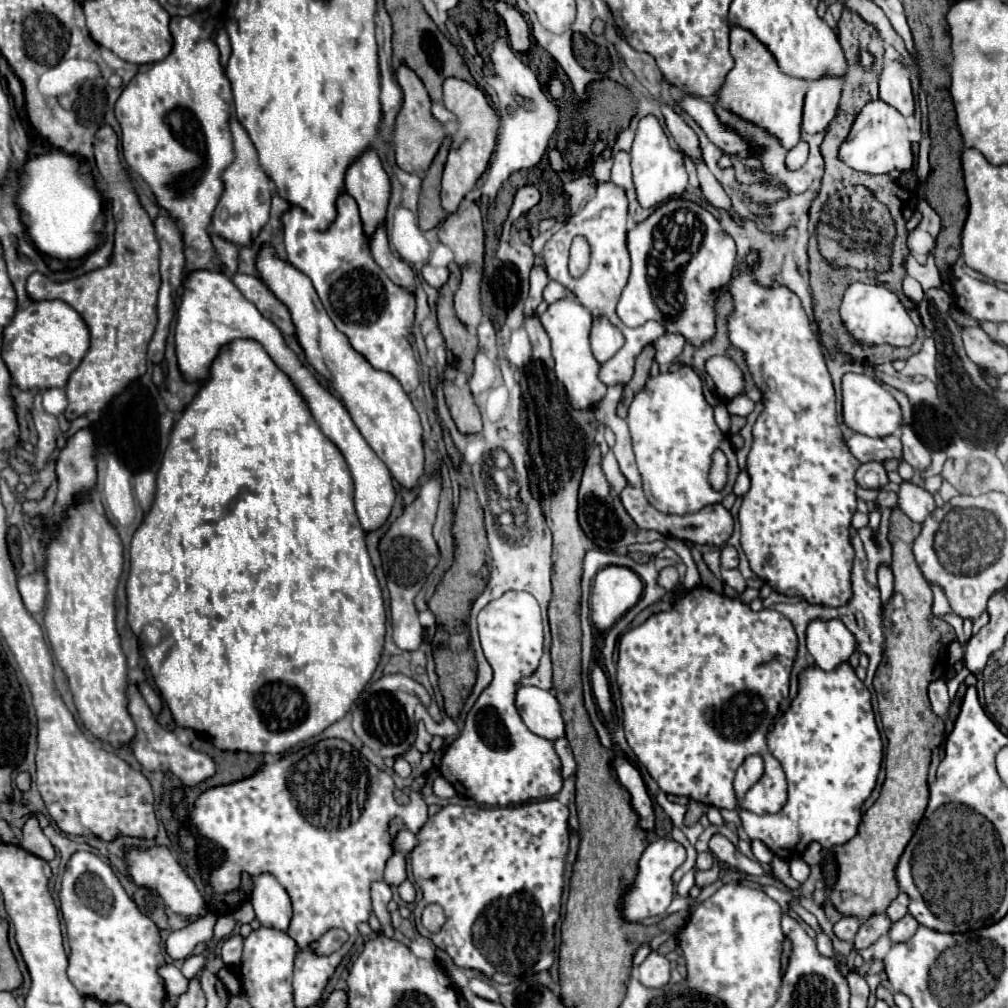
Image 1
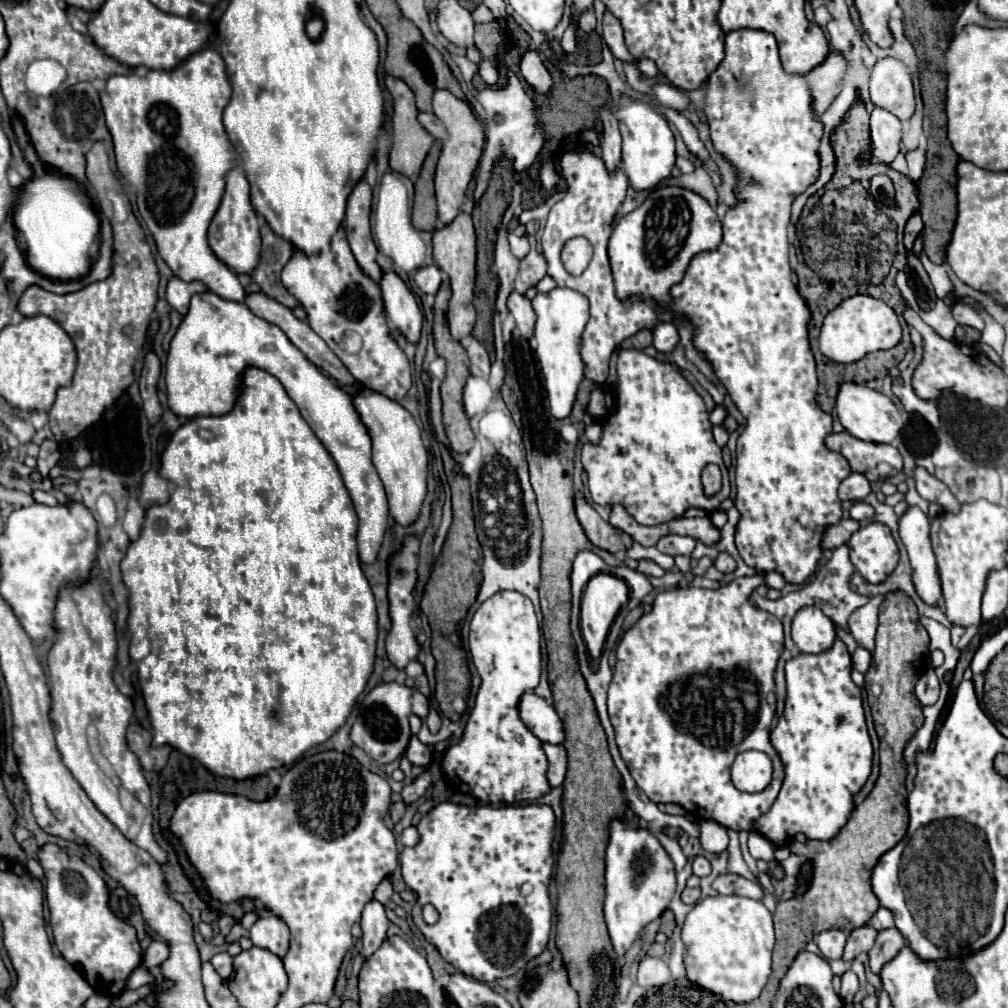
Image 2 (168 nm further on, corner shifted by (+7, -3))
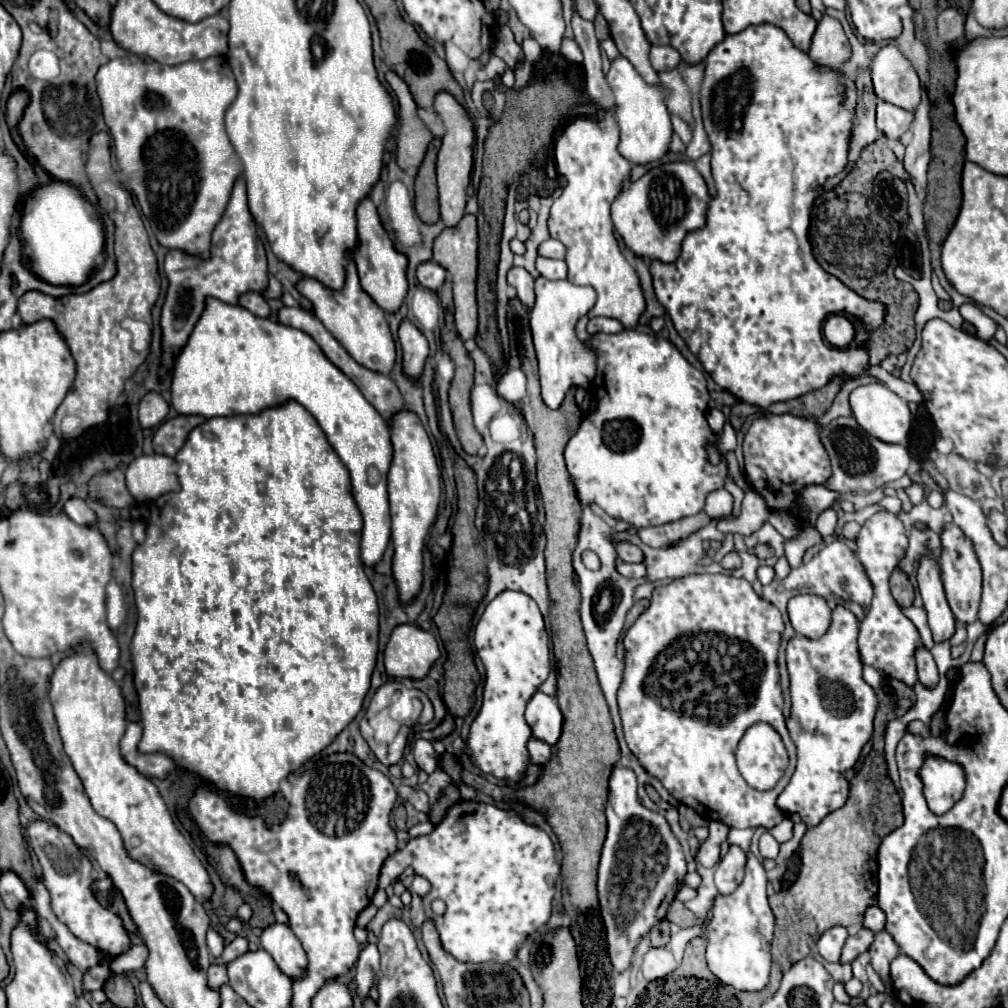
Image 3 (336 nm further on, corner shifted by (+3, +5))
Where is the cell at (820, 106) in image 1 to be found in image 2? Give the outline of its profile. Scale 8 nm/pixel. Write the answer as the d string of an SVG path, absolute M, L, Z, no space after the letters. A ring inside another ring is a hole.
M832 50L824 64L816 66L812 72L806 74L808 86L812 90L812 110L816 116L822 116L830 108L834 98L840 94L844 72L844 58Z

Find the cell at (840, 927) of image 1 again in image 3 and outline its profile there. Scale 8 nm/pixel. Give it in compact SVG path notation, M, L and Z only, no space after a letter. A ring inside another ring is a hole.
M834 926L834 928L826 930L820 936L820 940L818 940L818 952L820 952L820 956L826 962L838 962L846 938L848 938L848 932L846 932L844 926Z

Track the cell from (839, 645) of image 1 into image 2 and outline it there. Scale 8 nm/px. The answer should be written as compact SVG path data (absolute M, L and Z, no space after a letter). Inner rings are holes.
M802 608L792 622L792 640L804 654L822 654L832 648L836 628L820 608Z

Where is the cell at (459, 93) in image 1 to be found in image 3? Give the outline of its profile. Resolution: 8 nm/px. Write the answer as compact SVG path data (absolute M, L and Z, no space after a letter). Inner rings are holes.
M440 92L434 100L434 110L442 118L446 134L442 138L442 146L438 150L438 194L440 194L440 218L450 228L456 226L466 208L466 188L470 184L472 174L472 146L474 146L474 126L466 114L466 110L454 100L454 96Z

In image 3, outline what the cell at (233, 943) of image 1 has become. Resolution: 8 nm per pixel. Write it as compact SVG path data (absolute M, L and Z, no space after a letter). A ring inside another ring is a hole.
M210 966L208 968L208 988L210 990L220 990L220 986L224 986L228 982L226 976L226 966Z

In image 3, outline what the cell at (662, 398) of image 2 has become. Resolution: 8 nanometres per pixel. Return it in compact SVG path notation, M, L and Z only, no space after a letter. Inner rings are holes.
M624 330L620 334L600 332L586 344L596 352L596 376L590 388L596 410L580 422L564 450L566 468L582 508L596 504L612 518L624 520L634 528L662 526L698 514L704 508L706 496L726 482L726 462L722 460L718 466L712 466L704 452L708 440L718 442L718 436L708 428L704 416L708 408L704 374L662 336L636 330Z

